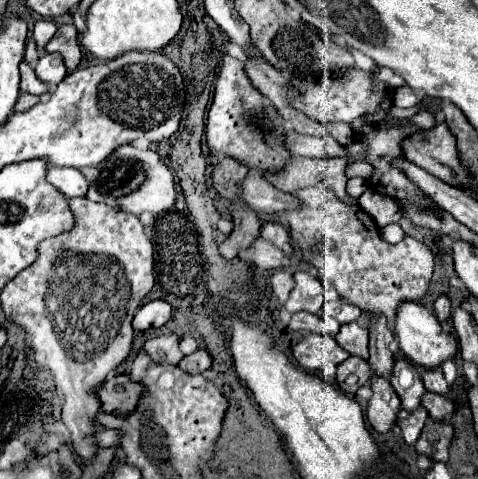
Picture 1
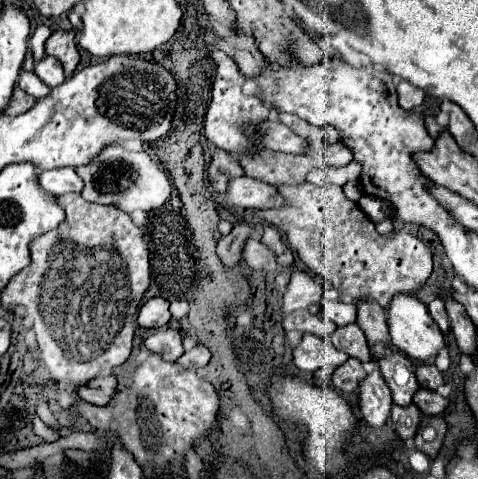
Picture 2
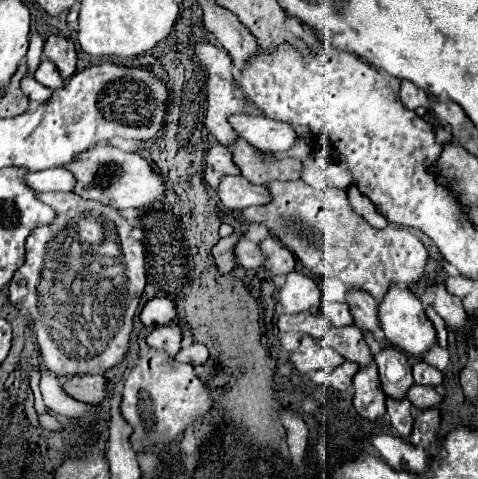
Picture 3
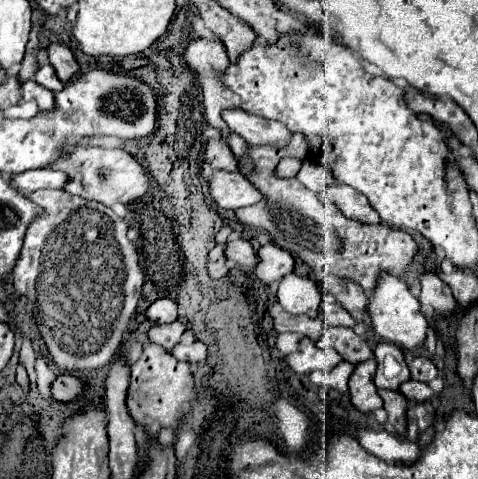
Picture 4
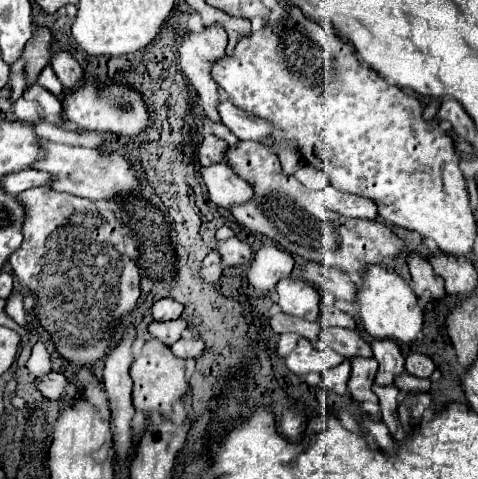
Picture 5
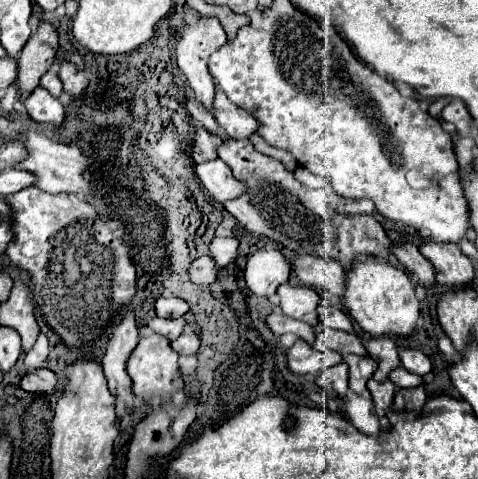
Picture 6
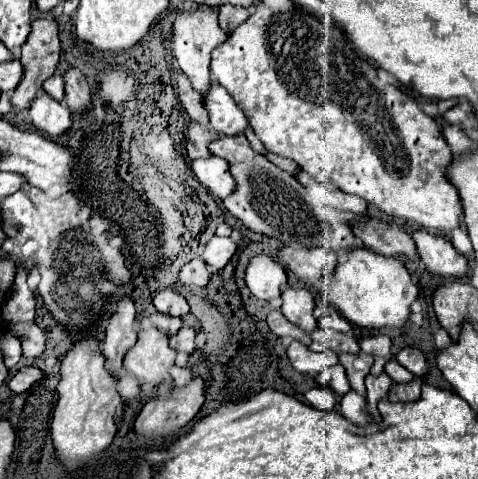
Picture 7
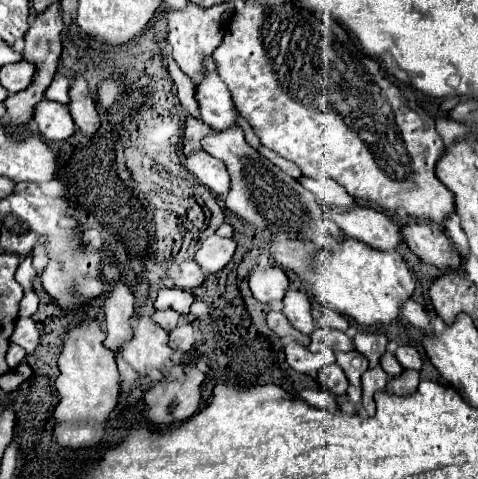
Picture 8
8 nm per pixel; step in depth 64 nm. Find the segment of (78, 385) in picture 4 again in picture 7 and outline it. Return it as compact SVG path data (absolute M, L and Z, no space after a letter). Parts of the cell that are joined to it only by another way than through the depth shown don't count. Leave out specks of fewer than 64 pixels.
M24 366L20 368L8 382L6 386L12 390L12 392L26 392L32 384L36 384L38 380L42 380L44 374L42 370L38 370L36 366Z

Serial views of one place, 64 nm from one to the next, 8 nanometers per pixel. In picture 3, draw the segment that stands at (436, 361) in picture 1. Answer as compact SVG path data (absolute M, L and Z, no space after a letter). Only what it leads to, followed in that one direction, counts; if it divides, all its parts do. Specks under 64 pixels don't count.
M392 284L388 288L384 298L378 302L378 320L380 320L380 328L386 336L386 340L392 346L396 346L412 356L422 356L426 350L430 350L432 344L436 344L436 330L434 330L432 322L426 318L420 300L408 288L398 288L396 284Z

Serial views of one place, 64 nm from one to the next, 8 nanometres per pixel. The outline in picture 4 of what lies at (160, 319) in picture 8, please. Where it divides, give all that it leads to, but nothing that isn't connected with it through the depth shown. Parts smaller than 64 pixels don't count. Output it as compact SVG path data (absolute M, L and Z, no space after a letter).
M176 320L176 322L170 322L170 324L154 324L148 332L150 340L164 346L168 352L174 348L176 342L180 342L180 336L184 334L186 330L186 324Z

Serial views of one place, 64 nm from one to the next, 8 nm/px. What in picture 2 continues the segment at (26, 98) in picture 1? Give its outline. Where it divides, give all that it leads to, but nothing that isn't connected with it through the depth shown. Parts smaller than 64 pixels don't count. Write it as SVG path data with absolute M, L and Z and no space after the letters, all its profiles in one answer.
M16 85L14 88L14 96L10 98L10 104L4 108L2 114L17 116L30 110L34 104L36 104L36 98L28 96L28 100L26 100L26 94L20 92L20 88Z

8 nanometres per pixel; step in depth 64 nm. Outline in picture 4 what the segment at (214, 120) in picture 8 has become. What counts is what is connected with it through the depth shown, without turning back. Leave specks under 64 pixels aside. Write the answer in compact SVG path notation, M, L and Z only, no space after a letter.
M226 108L222 110L222 118L228 124L232 132L242 136L248 144L276 144L286 146L290 140L288 128L284 128L280 122L266 120L254 114L248 114L244 110Z

